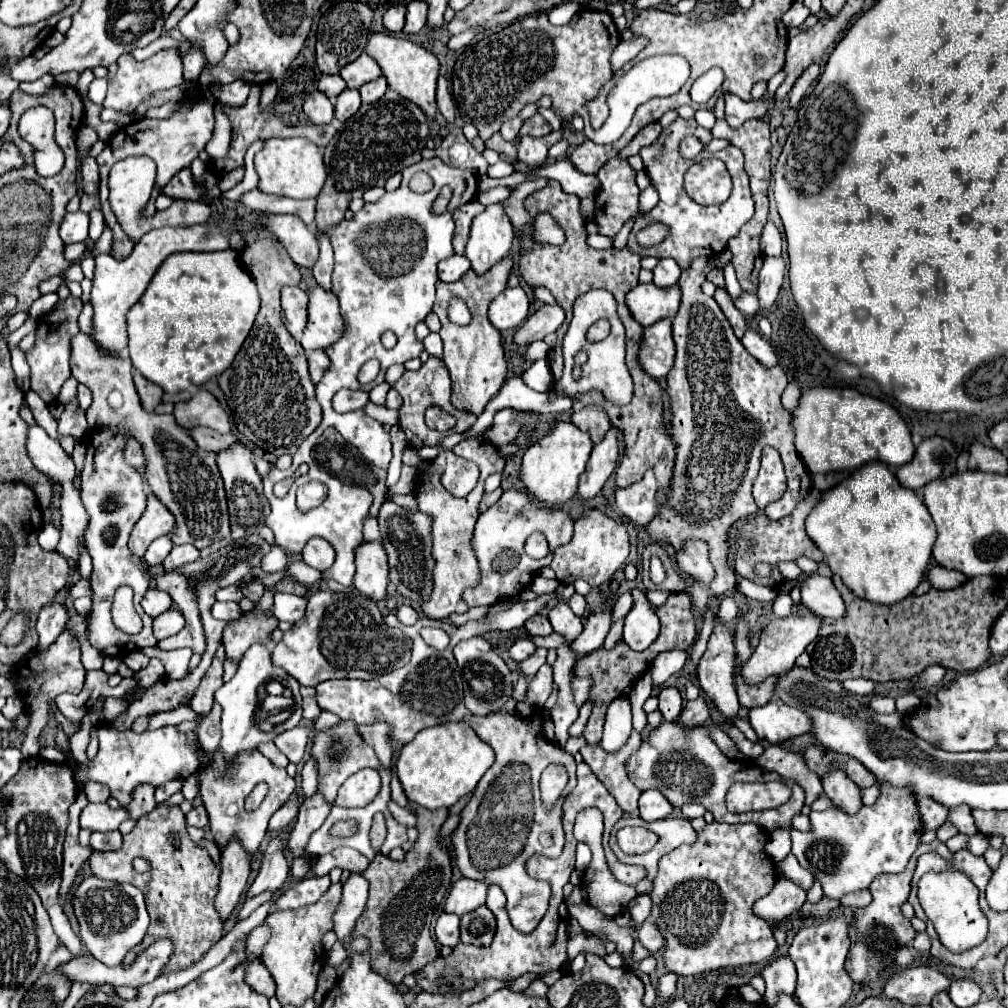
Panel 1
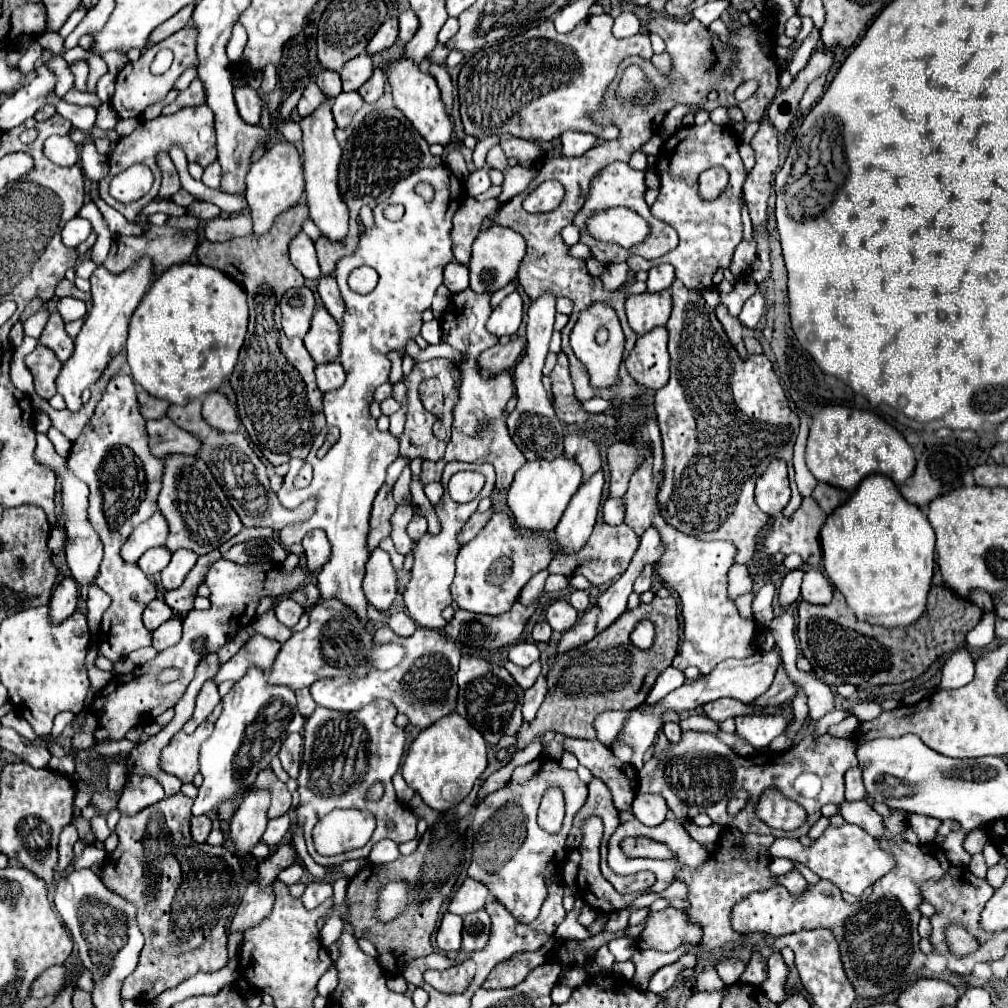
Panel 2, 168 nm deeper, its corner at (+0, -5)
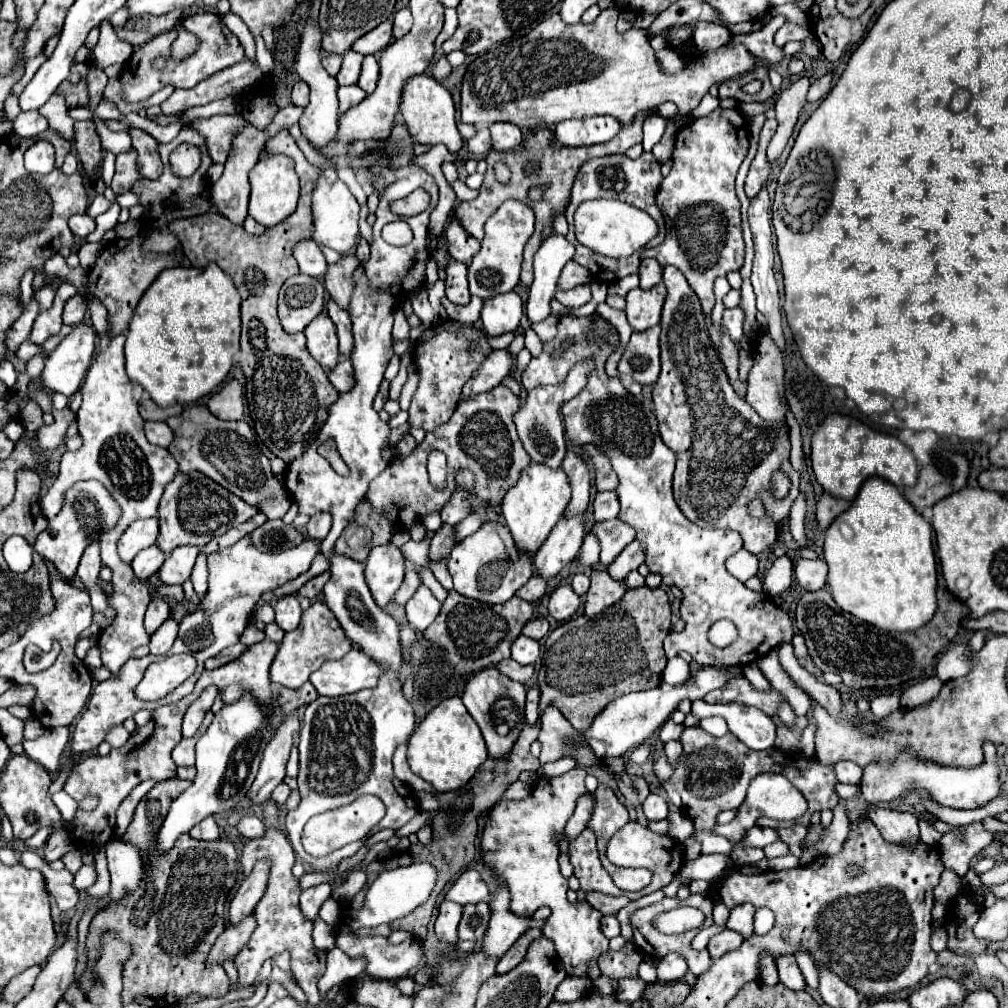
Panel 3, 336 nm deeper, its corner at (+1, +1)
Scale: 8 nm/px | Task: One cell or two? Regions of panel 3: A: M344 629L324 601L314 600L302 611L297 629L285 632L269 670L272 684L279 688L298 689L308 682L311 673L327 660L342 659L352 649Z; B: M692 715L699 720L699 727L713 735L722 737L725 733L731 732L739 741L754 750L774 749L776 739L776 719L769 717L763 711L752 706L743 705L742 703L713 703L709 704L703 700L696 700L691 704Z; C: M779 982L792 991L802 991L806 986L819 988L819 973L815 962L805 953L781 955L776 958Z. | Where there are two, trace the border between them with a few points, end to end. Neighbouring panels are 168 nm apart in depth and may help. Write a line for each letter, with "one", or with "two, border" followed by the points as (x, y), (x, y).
A: one
B: two, border (700, 720), (705, 716), (718, 715), (725, 721), (729, 731)
C: two, border (794, 955), (798, 969), (807, 985)

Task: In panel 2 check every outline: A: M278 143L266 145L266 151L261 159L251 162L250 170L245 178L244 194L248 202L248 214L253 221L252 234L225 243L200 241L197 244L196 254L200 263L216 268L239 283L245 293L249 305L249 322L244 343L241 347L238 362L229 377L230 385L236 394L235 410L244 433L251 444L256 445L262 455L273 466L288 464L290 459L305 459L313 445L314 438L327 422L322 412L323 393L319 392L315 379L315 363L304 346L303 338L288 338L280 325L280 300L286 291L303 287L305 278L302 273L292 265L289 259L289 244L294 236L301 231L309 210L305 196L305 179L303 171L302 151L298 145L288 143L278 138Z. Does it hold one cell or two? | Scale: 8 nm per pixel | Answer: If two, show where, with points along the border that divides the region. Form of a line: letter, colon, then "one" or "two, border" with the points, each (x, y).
A: two, border (303, 201), (301, 200), (288, 210), (283, 211), (264, 233), (259, 235), (252, 234)

